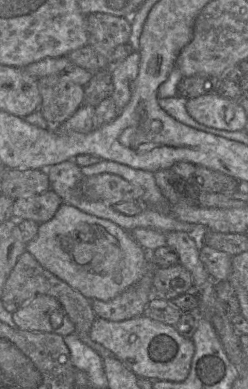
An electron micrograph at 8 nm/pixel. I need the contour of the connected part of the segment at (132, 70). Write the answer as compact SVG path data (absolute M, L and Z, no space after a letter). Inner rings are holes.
M133 51L124 61L111 68L114 90L113 98L118 113L128 104L133 91L133 83L139 73L140 53Z

